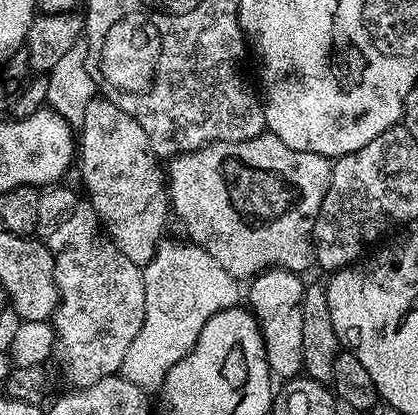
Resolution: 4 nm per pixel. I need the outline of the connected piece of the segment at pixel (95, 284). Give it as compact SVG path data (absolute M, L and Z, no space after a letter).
M80 201L76 209L72 209L68 221L48 236L48 246L54 255L54 280L58 286L58 308L52 316L58 367L71 388L96 385L96 381L121 372L128 348L144 323L142 267L128 261L128 257L116 249L114 240L106 234L94 206L88 201Z

